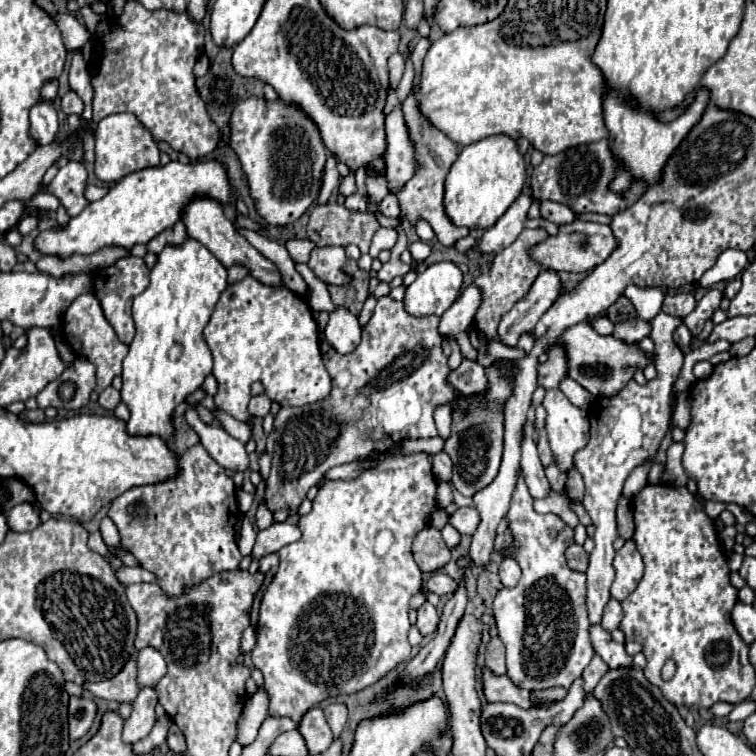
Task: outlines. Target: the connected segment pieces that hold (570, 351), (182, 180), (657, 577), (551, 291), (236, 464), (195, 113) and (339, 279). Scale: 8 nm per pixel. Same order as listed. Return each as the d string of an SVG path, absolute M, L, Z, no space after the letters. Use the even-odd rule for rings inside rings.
M587 321L567 327L553 345L561 345L565 349L569 377L583 385L595 397L615 397L633 379L635 371L645 369L649 363L655 361L655 355L645 353L639 343L627 343L613 335L599 335Z
M199 159L189 163L169 161L167 165L147 167L125 175L109 193L89 203L81 215L71 217L69 225L55 231L43 231L35 245L45 255L69 257L71 253L95 253L109 245L131 249L137 243L149 243L163 229L173 227L181 221L183 209L199 197L209 197L217 203L227 205L233 199L233 185L227 175L227 167L217 159Z
M647 483L635 497L633 497L633 517L635 517L635 535L633 535L633 541L635 541L635 545L637 545L637 551L641 553L641 557L643 557L643 563L645 563L645 573L643 573L643 577L641 577L641 581L639 581L639 585L637 585L637 589L621 603L623 605L623 621L621 621L621 625L619 625L619 629L623 629L623 633L625 633L625 637L627 637L627 641L639 641L641 645L643 645L643 653L645 653L645 657L647 657L647 667L643 669L643 673L645 673L645 677L647 677L647 681L649 683L653 683L653 685L657 685L661 691L663 691L663 695L665 695L665 699L667 701L671 701L673 705L677 705L677 707L681 707L681 705L685 705L685 707L711 707L713 703L717 703L717 701L725 701L725 703L741 703L741 701L745 701L747 697L749 697L749 687L745 687L745 679L743 679L743 675L741 675L741 657L739 657L739 653L741 653L741 647L745 645L743 643L743 639L739 637L739 633L737 633L737 629L735 629L735 625L733 625L733 621L731 621L731 611L733 611L733 607L735 607L735 603L737 603L737 589L731 585L731 581L729 581L729 577L731 577L731 571L729 571L729 565L727 565L727 559L725 559L725 555L721 553L721 545L719 545L719 539L717 539L717 529L715 529L715 525L713 525L713 519L705 513L705 509L703 509L703 505L687 491L687 487L667 487L665 483ZM667 659L673 659L675 661L675 665L677 665L677 671L675 671L675 675L673 675L673 679L671 681L663 681L663 677L661 677L661 669L663 669L663 665L665 665L665 661Z
M541 271L533 281L531 289L523 299L519 299L511 311L501 317L499 337L507 347L515 347L521 333L531 331L541 315L555 303L559 295L559 277L555 271Z
M189 409L185 413L187 423L197 431L201 437L201 445L207 449L207 453L225 469L233 471L245 471L249 467L249 457L245 451L245 445L231 437L225 429L221 427L211 427L205 425L195 409Z
M127 1L125 11L119 19L119 27L111 27L111 33L101 39L103 61L97 75L91 79L95 89L93 123L99 123L107 115L133 113L151 131L155 141L167 141L175 151L183 151L191 159L209 155L219 143L219 131L209 119L205 103L201 103L193 77L193 65L201 55L203 37L205 27L201 23L193 23L187 15L165 9L149 11L137 1Z
M315 247L307 265L315 277L327 285L351 283L351 275L343 271L343 247Z

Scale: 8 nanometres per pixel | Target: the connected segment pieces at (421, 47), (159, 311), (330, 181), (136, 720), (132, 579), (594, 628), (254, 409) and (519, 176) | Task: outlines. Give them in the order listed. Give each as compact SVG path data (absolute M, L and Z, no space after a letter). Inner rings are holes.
M425 37L425 39L419 39L419 43L415 45L415 49L413 49L413 53L411 53L411 61L413 61L417 73L421 71L421 63L423 63L423 57L425 57L429 45L431 45L431 41L429 41L427 37Z
M187 239L181 247L165 247L163 253L159 253L159 261L151 269L149 287L133 301L133 321L135 321L137 333L123 361L121 401L131 411L131 417L127 421L129 435L141 435L141 437L157 435L163 441L167 441L175 433L175 427L173 427L175 407L183 403L191 393L201 389L205 377L211 375L213 357L203 337L203 329L213 313L215 303L219 301L225 289L227 289L227 269L199 241Z
M329 157L329 159L327 159L325 169L327 169L327 173L325 173L323 189L321 189L321 195L319 195L319 203L321 203L321 205L323 205L323 203L327 203L327 199L331 197L331 193L333 193L333 189L335 189L335 185L337 185L337 177L339 177L337 167L335 167L335 159L333 159L333 157Z
M141 687L137 699L133 701L133 711L131 717L125 721L123 729L123 739L125 743L137 743L143 739L153 723L155 723L155 707L159 703L157 689L155 687Z
M121 567L115 571L115 575L121 579L123 585L131 585L131 583L141 583L141 581L147 581L147 583L155 583L157 581L157 575L143 569L143 567Z
M591 625L589 627L589 635L591 635L591 643L595 653L611 667L611 669L619 669L619 667L633 667L633 657L625 651L623 643L615 643L611 639L611 633L605 631L601 625Z
M257 395L257 397L251 397L249 401L249 413L253 417L265 417L269 413L269 407L271 407L271 401L267 395Z
M491 135L461 149L445 179L445 213L453 223L469 229L491 227L521 195L525 185L525 161L509 135Z

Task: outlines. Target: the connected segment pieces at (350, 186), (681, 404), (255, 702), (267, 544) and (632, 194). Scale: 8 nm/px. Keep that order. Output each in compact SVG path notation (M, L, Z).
M349 171L349 175L343 179L343 183L341 183L341 187L339 187L339 193L345 195L345 197L357 193L357 183L355 183L355 173L353 173L353 171Z
M679 393L675 409L673 409L673 425L687 431L691 425L691 407L689 407L689 395Z
M253 669L251 677L257 681L261 691L257 691L255 695L251 695L245 701L245 707L243 707L243 713L241 713L241 719L239 719L239 729L237 729L237 741L241 745L247 745L257 737L257 731L259 731L261 723L267 717L267 705L269 705L269 699L267 699L267 695L263 691L263 675L261 675L261 671Z
M285 521L285 523L273 523L269 529L259 531L257 539L255 539L255 547L253 547L253 557L261 559L271 551L279 551L281 547L293 543L301 539L301 529L297 523L293 521Z
M601 139L597 143L577 145L557 155L547 155L539 167L533 169L531 175L531 191L535 199L551 199L557 203L563 203L571 207L575 213L605 213L615 215L623 211L625 207L633 205L643 191L647 191L647 185L633 183L629 193L625 197L619 197L609 191L609 183L613 179L613 173L617 169L617 163L609 151L607 139Z

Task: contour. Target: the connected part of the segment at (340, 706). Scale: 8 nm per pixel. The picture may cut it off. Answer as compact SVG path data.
M331 703L325 707L325 715L327 715L327 721L331 725L333 735L339 737L343 727L345 727L345 721L347 721L347 705L345 703Z

